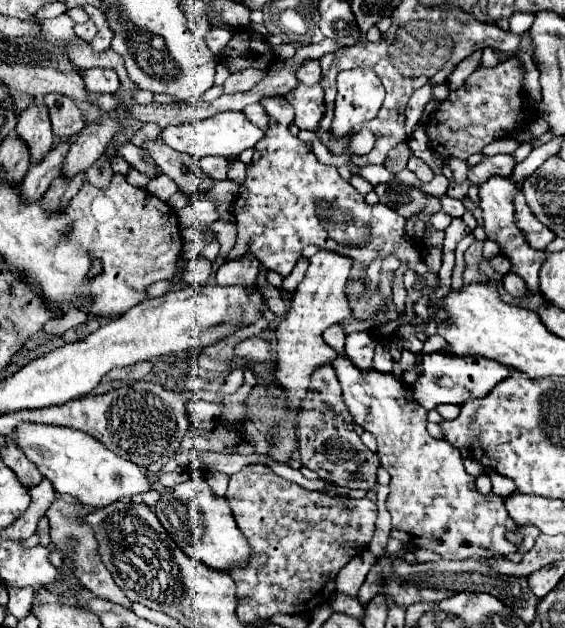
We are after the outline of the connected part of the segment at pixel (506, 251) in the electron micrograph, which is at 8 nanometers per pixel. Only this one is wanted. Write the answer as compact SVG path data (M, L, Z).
M488 178L484 184L480 184L480 208L484 214L484 228L486 228L486 236L494 242L498 242L500 252L494 258L498 258L499 263L489 263L496 273L504 276L509 271L516 276L520 276L528 290L534 294L540 294L540 286L538 286L538 272L544 264L546 258L546 250L536 250L532 246L528 246L528 240L524 238L524 232L516 226L516 218L514 218L514 194L516 190L520 190L516 186L516 182L512 182L510 178Z

